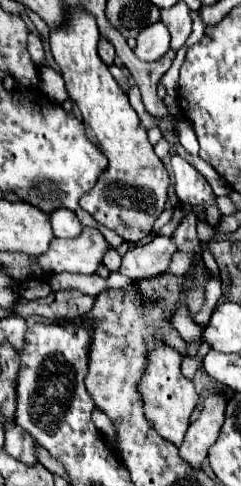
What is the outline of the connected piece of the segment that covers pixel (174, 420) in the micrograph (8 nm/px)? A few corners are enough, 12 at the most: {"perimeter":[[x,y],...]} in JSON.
{"perimeter":[[156,344],[138,380],[146,420],[182,444],[198,406],[182,356]]}

